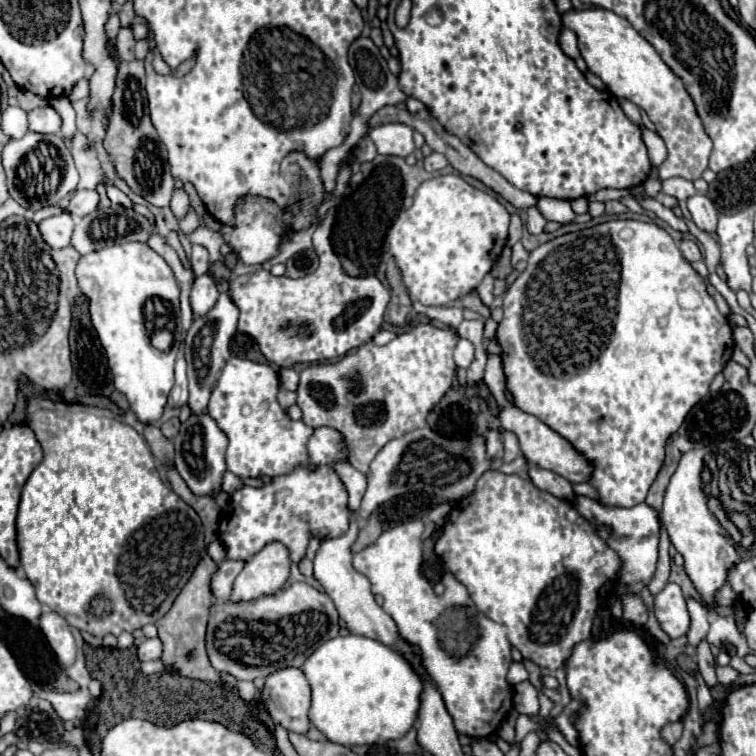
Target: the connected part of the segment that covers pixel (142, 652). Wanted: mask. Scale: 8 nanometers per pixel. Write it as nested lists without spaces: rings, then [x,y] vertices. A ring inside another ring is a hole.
[[[145,639],[137,649],[139,649],[139,659],[141,661],[153,661],[153,659],[161,657],[163,643],[159,639]]]

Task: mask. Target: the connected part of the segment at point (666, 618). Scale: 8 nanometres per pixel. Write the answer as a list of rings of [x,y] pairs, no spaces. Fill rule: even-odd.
[[[669,583],[661,593],[655,595],[655,617],[671,639],[677,639],[689,631],[687,601],[679,585]]]

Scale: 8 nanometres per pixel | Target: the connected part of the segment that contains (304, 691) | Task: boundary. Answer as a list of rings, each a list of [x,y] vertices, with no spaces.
[[[281,669],[267,677],[263,695],[267,699],[271,719],[287,731],[305,735],[311,729],[311,721],[307,717],[311,689],[301,669]]]

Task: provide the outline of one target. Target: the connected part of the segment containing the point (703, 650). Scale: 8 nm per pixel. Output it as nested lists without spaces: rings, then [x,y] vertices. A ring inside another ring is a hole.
[[[701,641],[701,645],[697,647],[697,665],[699,665],[699,671],[703,675],[703,681],[707,687],[715,687],[717,685],[717,677],[715,677],[715,659],[711,655],[711,649],[709,649],[709,643],[707,641]]]

